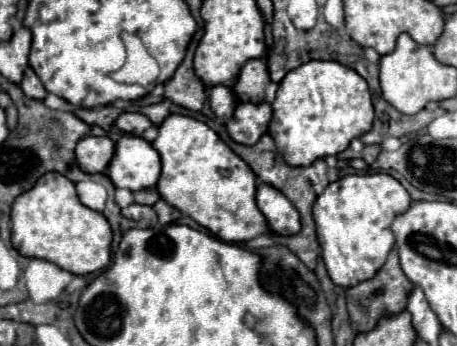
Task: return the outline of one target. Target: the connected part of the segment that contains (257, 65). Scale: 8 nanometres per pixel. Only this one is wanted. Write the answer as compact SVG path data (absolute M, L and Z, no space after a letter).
M249 60L235 84L235 94L237 96L249 96L249 102L253 104L261 104L265 102L265 88L269 84L269 74L267 74L267 66L265 60Z

